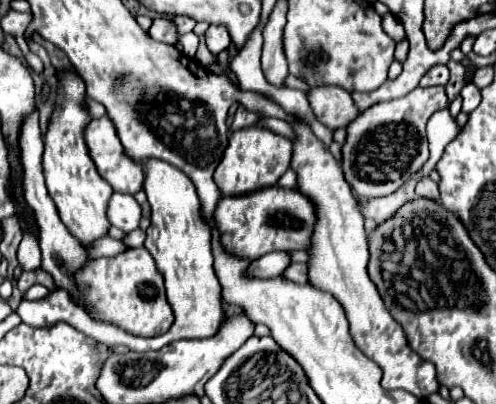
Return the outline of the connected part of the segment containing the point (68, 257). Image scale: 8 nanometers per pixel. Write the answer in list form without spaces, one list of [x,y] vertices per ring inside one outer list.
[[[39,109],[31,111],[27,119],[23,119],[23,131],[19,133],[19,149],[21,149],[21,165],[23,165],[23,191],[25,191],[25,201],[35,213],[35,221],[39,227],[39,247],[43,255],[43,269],[49,271],[55,279],[55,285],[59,289],[69,291],[71,287],[71,273],[87,263],[87,253],[83,245],[67,231],[63,221],[57,215],[55,203],[51,201],[47,189],[45,189],[45,179],[43,179],[43,169],[41,169],[41,155],[43,155],[43,137],[39,129]]]

